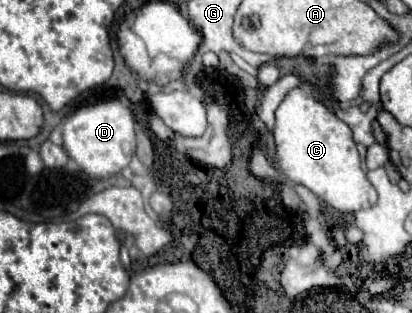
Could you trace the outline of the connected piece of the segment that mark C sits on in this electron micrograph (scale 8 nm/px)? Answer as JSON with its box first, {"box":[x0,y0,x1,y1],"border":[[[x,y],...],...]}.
{"box":[272,82,376,212],"border":[[[300,82],[276,108],[276,126],[272,130],[276,146],[276,164],[292,182],[306,186],[318,198],[338,212],[356,212],[376,202],[376,192],[366,180],[352,130],[326,104],[314,98],[314,86]]]}

